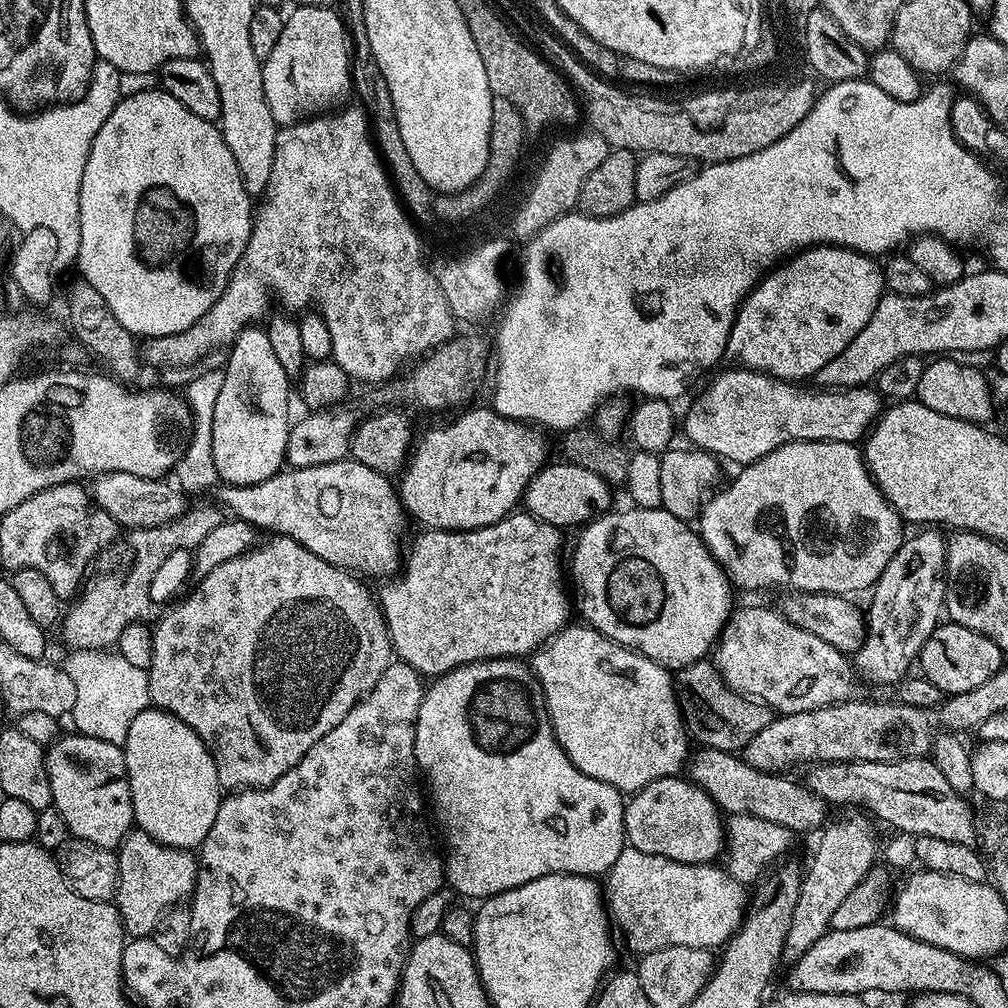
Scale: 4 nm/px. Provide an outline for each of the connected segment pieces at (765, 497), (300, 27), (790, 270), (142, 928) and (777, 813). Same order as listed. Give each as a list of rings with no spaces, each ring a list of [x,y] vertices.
[[[794,440],[790,444],[784,444],[781,448],[775,448],[770,454],[758,458],[752,464],[743,465],[740,472],[717,496],[709,495],[706,503],[700,509],[698,517],[698,531],[704,545],[710,550],[710,554],[723,566],[737,589],[740,588],[776,588],[780,584],[780,568],[788,567],[788,580],[793,584],[797,593],[826,592],[830,595],[847,597],[850,592],[860,592],[871,589],[878,582],[882,570],[890,558],[904,545],[906,539],[905,521],[888,505],[888,499],[880,493],[880,487],[872,481],[872,475],[864,464],[863,451],[856,444],[846,442],[830,442],[829,440]]]
[[[296,6],[293,8],[292,13],[290,11],[287,13],[282,38],[278,38],[270,58],[262,64],[266,102],[270,106],[270,114],[280,126],[295,124],[325,110],[335,109],[343,105],[348,92],[350,96],[353,91],[350,71],[350,37],[341,13],[335,7]]]
[[[813,246],[803,249],[795,253],[791,258],[785,259],[779,266],[773,268],[744,297],[739,310],[736,312],[734,326],[730,330],[727,355],[729,357],[732,356],[731,363],[733,365],[746,368],[749,372],[765,372],[767,376],[777,376],[779,380],[787,380],[789,382],[807,381],[804,380],[807,376],[808,379],[815,377],[816,372],[822,370],[822,366],[826,366],[826,362],[830,362],[830,358],[835,358],[836,355],[842,354],[842,350],[846,350],[846,346],[850,346],[850,342],[854,342],[854,338],[866,326],[866,322],[870,322],[870,318],[885,292],[886,285],[881,265],[873,257],[865,256],[863,251],[851,252],[848,248],[837,248],[835,246]]]
[[[133,830],[125,834],[116,852],[116,861],[118,874],[114,903],[129,937],[151,937],[161,917],[175,909],[172,907],[179,900],[187,901],[196,891],[197,853],[186,848],[166,846],[145,832]]]
[[[700,748],[699,751],[691,757],[687,765],[686,772],[692,783],[696,784],[710,796],[721,813],[728,816],[737,816],[738,814],[750,814],[756,818],[766,818],[766,822],[778,822],[778,826],[786,826],[794,834],[808,832],[811,828],[820,830],[825,827],[824,811],[826,805],[823,798],[814,794],[808,785],[799,779],[787,780],[787,775],[777,774],[775,772],[763,772],[754,766],[750,766],[748,761],[739,755],[731,752],[719,752],[713,748]]]

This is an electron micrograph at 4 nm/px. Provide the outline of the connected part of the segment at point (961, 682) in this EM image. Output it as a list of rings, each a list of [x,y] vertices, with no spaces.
[[[941,622],[926,638],[918,657],[922,676],[932,682],[942,693],[957,696],[966,690],[975,690],[982,682],[994,678],[1005,667],[1006,654],[990,638],[978,634],[961,624]]]

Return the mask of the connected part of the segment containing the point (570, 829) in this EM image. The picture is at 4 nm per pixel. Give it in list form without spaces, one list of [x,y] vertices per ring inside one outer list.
[[[523,659],[479,660],[473,664],[458,666],[444,676],[435,677],[427,685],[422,698],[422,706],[418,710],[414,750],[416,751],[416,766],[422,773],[423,783],[425,785],[428,783],[432,787],[431,807],[432,804],[436,807],[436,816],[444,823],[444,840],[448,843],[446,880],[453,893],[461,892],[464,896],[487,898],[506,890],[514,890],[514,886],[522,886],[526,882],[550,874],[600,878],[610,871],[614,862],[618,862],[618,854],[622,854],[622,850],[626,847],[623,826],[625,797],[614,786],[598,778],[590,778],[590,774],[582,774],[582,770],[578,770],[578,766],[574,766],[574,762],[566,758],[562,746],[556,740],[548,717],[542,686],[535,672]]]

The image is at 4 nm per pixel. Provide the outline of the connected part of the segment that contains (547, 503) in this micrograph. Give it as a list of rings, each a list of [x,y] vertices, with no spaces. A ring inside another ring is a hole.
[[[567,462],[552,463],[545,463],[544,467],[534,474],[534,478],[528,483],[528,489],[524,491],[522,501],[527,512],[541,524],[552,524],[561,530],[572,527],[575,529],[590,523],[597,516],[603,516],[613,507],[613,489],[601,476],[594,474],[594,470],[586,470],[582,466]]]

